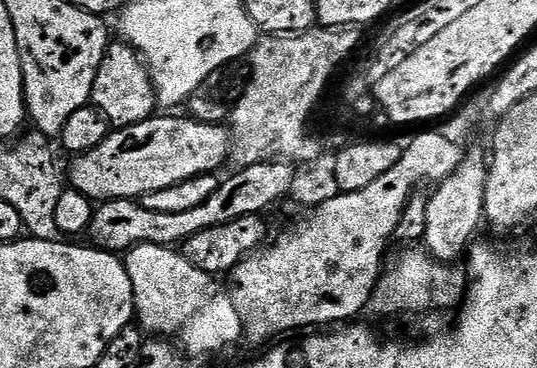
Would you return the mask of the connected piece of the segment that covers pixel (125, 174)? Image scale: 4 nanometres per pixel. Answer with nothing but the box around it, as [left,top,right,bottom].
[69,114,230,202]

